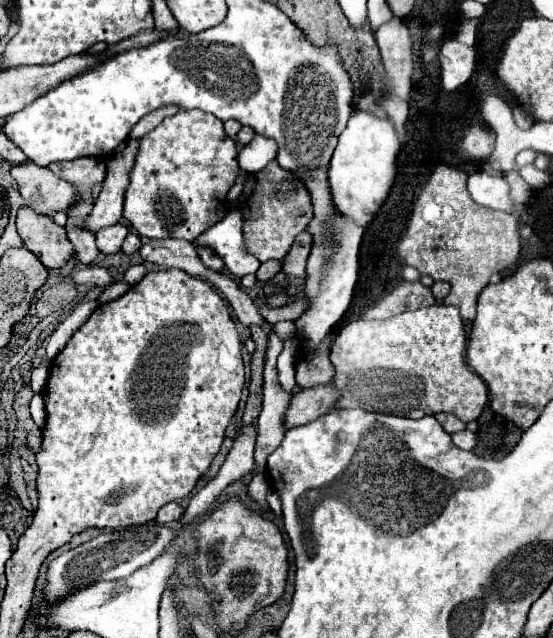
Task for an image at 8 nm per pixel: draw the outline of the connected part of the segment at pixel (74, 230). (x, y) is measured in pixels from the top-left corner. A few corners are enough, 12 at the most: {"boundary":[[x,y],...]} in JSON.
{"boundary":[[91,201],[67,211],[65,225],[75,259],[85,265],[99,255],[95,235],[81,229]]}

